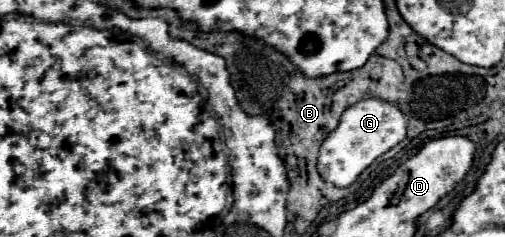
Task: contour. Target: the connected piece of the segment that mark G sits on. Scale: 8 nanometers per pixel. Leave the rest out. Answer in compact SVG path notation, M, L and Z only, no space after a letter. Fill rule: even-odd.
M374 98L362 100L342 114L338 128L322 142L318 156L318 172L324 180L336 186L350 186L360 176L360 172L364 172L378 156L404 140L404 136L406 118L398 106Z

